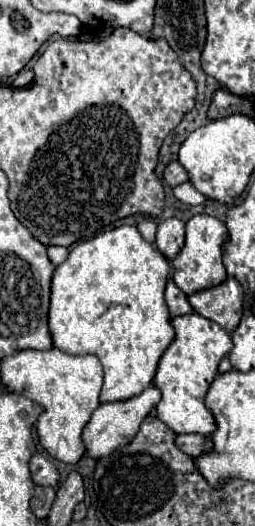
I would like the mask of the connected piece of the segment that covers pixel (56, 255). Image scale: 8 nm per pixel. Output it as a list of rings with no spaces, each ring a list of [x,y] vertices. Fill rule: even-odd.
[[[54,245],[54,247],[48,247],[48,257],[54,265],[60,265],[66,257],[68,257],[68,249],[66,247],[60,247],[60,245]]]

